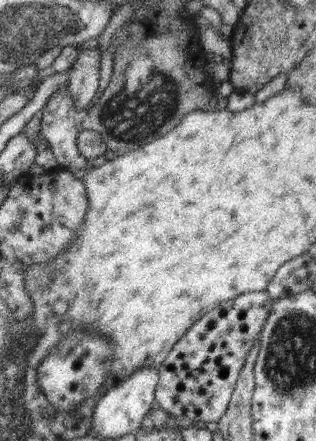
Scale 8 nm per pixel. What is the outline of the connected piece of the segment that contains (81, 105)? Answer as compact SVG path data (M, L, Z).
M83 49L74 60L72 67L67 71L68 89L73 99L74 107L82 111L93 100L99 88L99 68L101 53L97 49Z

